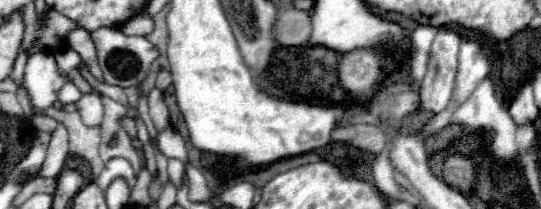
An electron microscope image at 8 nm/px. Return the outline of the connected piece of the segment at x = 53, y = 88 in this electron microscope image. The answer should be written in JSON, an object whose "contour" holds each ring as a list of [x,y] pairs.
{"contour":[[[51,52],[33,54],[25,66],[23,88],[29,94],[33,110],[47,110],[57,102],[59,90],[69,82],[69,78],[59,72],[57,62]]]}

